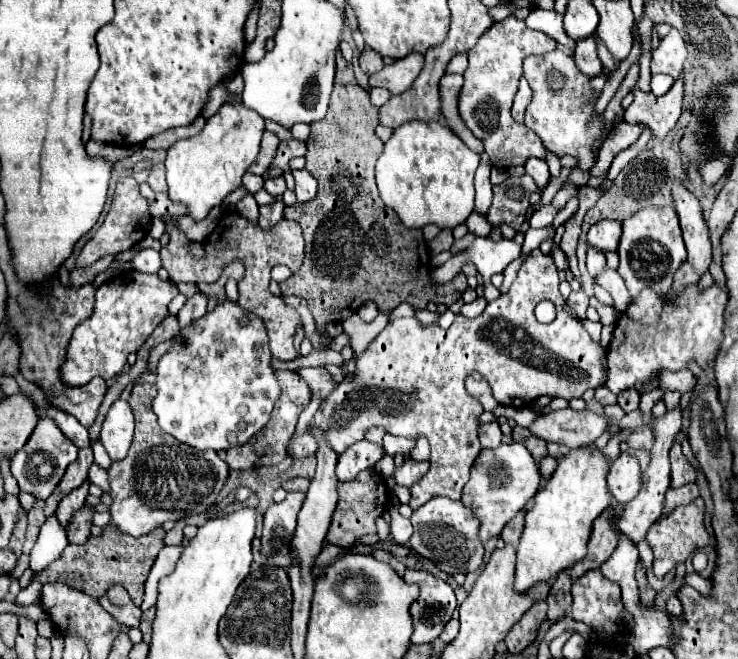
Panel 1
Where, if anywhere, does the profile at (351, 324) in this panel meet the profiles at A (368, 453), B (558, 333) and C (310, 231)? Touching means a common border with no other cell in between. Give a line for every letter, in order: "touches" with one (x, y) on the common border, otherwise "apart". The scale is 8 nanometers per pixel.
A: apart
B: touches (372, 340)
C: touches (349, 316)

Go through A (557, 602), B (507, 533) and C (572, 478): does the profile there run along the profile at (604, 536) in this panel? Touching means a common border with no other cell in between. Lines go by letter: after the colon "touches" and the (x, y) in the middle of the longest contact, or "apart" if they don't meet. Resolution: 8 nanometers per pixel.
A: touches (569, 577)
B: apart
C: touches (590, 536)

